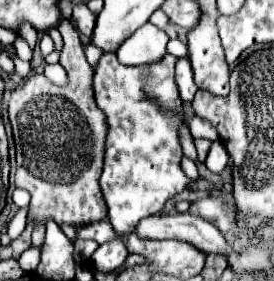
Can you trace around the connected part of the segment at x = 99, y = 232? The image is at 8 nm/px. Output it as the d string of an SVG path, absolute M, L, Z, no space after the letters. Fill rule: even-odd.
M102 219L98 223L76 227L76 239L94 239L98 243L104 243L104 241L110 241L114 237L116 237L114 229L110 227L110 223L106 219Z

